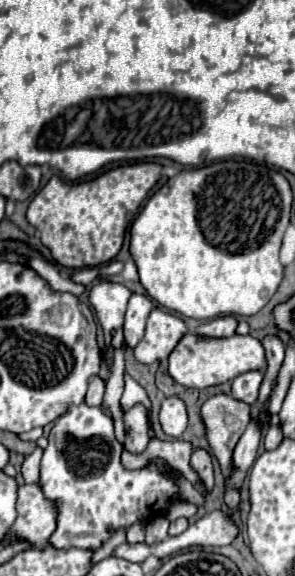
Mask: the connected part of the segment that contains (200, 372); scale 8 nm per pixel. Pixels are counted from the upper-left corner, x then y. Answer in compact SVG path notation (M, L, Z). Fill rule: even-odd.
M188 332L170 352L168 356L168 372L170 376L188 388L208 388L236 378L248 370L266 370L266 356L260 340L254 336L228 336L222 340L206 340L206 336L194 336Z

